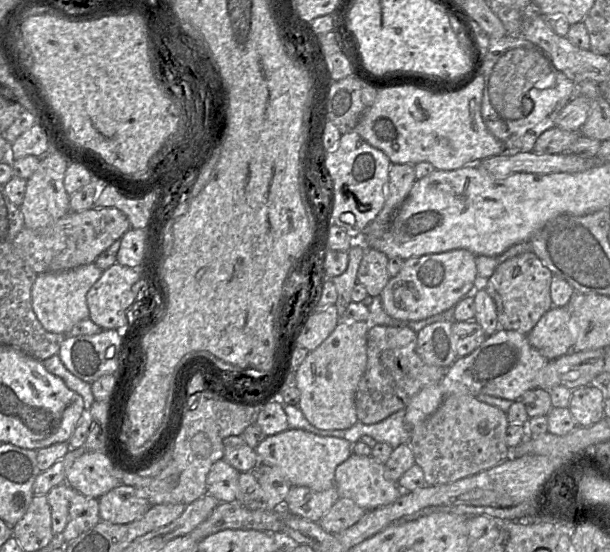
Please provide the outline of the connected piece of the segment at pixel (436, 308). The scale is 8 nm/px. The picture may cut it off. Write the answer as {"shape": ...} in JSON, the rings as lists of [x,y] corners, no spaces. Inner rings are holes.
{"shape":[[[465,249],[427,254],[404,260],[399,273],[390,277],[380,297],[384,311],[401,321],[418,321],[447,311],[479,282],[476,255]]]}

